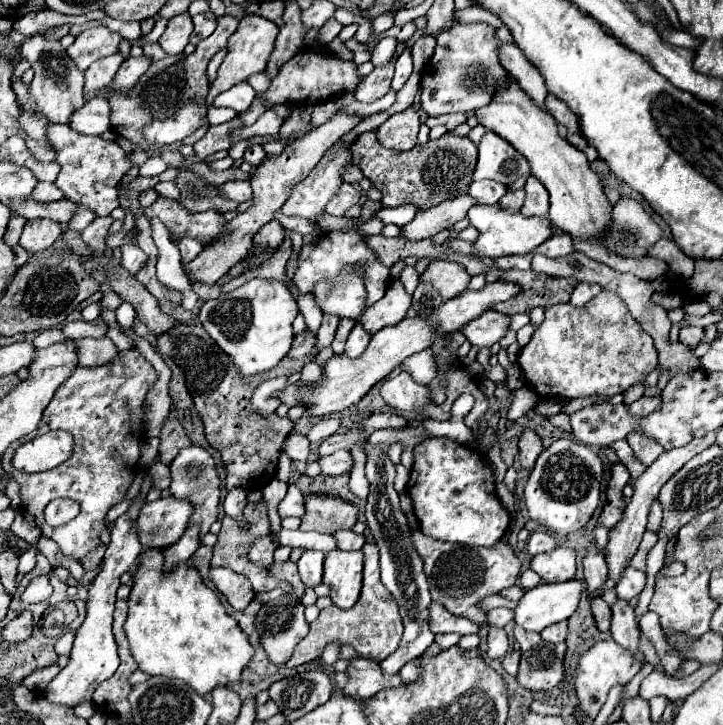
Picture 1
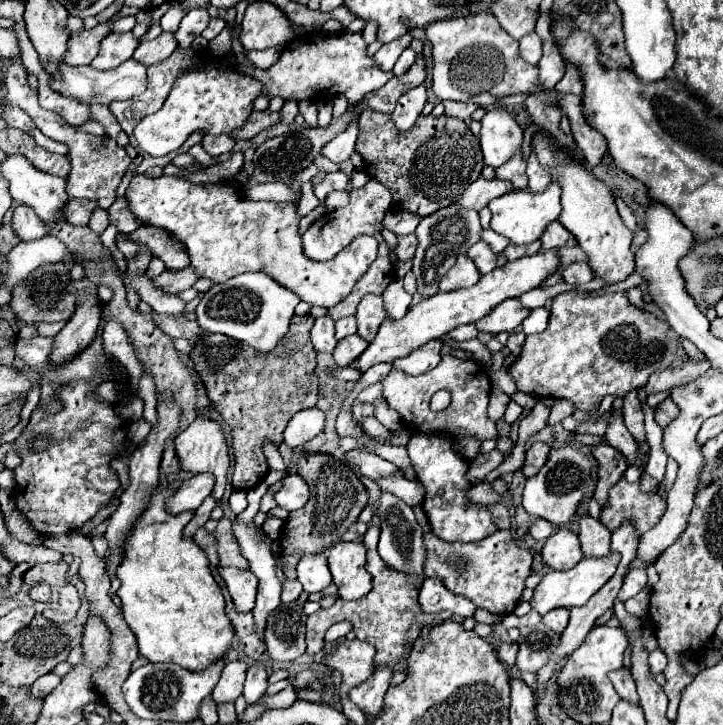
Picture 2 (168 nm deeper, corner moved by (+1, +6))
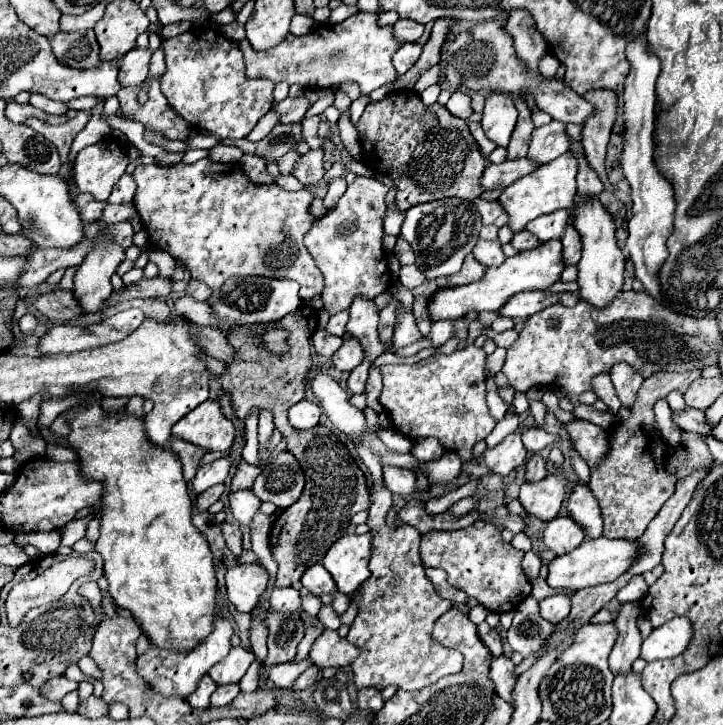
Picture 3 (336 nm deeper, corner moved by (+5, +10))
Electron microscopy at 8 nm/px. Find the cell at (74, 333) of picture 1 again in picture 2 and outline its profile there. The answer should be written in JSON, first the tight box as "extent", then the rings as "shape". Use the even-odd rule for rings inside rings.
{"extent":[37,322,67,338],"shape":[[[41,322],[41,324],[37,324],[37,330],[39,330],[41,336],[51,336],[53,338],[65,324],[67,322]]]}

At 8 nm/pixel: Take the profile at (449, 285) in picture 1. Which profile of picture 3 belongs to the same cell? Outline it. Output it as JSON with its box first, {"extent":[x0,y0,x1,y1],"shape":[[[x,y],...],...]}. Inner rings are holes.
{"extent":[437,254,487,288],"shape":[[[469,254],[469,256],[465,258],[463,268],[461,268],[455,276],[437,278],[437,284],[439,284],[439,288],[451,288],[454,286],[467,285],[471,284],[471,282],[481,280],[481,278],[485,276],[485,272],[487,272],[487,266],[481,264],[481,262],[477,262],[475,256]]]}

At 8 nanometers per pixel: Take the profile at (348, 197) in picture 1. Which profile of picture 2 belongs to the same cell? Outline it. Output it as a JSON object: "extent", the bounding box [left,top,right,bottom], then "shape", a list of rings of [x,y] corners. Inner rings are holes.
{"extent":[313,170,349,200],"shape":[[[339,170],[339,172],[329,172],[325,176],[325,180],[313,188],[313,192],[315,192],[315,196],[319,200],[325,200],[329,192],[333,192],[333,190],[347,190],[347,186],[349,186],[349,176]]]}

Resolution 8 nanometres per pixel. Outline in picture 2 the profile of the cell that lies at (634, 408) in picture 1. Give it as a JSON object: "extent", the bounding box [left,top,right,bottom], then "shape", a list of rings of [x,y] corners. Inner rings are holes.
{"extent":[655,400,677,426],"shape":[[[663,400],[661,404],[657,404],[655,406],[655,422],[659,424],[659,426],[663,426],[663,424],[669,424],[669,420],[673,420],[677,416],[677,406],[673,404],[673,400]]]}

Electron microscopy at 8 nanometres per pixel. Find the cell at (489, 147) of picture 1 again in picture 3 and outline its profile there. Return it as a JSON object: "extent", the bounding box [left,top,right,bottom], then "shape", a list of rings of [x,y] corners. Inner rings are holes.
{"extent":[481,92,517,146],"shape":[[[505,92],[487,94],[481,120],[485,136],[493,140],[497,146],[507,146],[515,122],[517,122],[517,108],[513,104],[513,98]]]}

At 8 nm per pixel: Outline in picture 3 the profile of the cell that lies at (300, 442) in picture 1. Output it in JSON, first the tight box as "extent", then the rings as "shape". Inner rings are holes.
{"extent":[289,400,321,430],"shape":[[[301,400],[289,410],[289,422],[297,430],[309,430],[319,424],[321,408],[311,400]]]}

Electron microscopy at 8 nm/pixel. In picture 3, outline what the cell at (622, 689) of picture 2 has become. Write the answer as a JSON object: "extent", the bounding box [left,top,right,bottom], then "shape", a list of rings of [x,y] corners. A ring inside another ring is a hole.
{"extent":[609,602,643,674],"shape":[[[627,602],[627,604],[621,604],[621,608],[613,620],[613,624],[617,628],[617,642],[609,656],[609,666],[611,666],[613,674],[631,670],[633,660],[639,658],[643,638],[637,628],[637,616],[639,616],[639,604]]]}

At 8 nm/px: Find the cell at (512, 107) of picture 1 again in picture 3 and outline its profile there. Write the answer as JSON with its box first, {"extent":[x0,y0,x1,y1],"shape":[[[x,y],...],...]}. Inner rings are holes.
{"extent":[573,200,625,308],"shape":[[[579,200],[579,204],[575,208],[577,208],[577,216],[573,216],[573,226],[577,228],[577,232],[581,234],[581,240],[583,240],[583,256],[577,264],[579,296],[581,296],[581,300],[587,300],[595,308],[605,308],[617,298],[617,294],[623,290],[623,282],[625,282],[625,276],[623,276],[625,256],[615,240],[617,228],[615,228],[613,218],[609,216],[609,212],[603,208],[603,204],[599,200]]]}

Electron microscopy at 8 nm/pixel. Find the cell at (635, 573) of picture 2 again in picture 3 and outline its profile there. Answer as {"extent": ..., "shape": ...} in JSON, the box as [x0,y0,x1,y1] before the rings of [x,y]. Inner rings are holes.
{"extent":[617,576,649,602],"shape":[[[635,576],[629,580],[629,584],[625,588],[621,588],[617,592],[617,600],[619,602],[639,602],[645,594],[647,594],[649,586],[645,584],[643,576]]]}

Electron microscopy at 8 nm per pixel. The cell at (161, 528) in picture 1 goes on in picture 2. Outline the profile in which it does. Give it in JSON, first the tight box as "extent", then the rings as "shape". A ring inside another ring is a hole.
{"extent":[165,474,213,514],"shape":[[[197,474],[189,480],[185,480],[175,494],[165,498],[167,512],[181,514],[181,512],[195,512],[201,502],[211,494],[213,490],[213,476],[209,474]]]}

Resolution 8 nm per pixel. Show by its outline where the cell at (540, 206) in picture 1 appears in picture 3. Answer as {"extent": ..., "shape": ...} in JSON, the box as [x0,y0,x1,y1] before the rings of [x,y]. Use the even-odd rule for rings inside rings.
{"extent":[529,120,571,164],"shape":[[[551,120],[551,124],[535,128],[529,146],[529,156],[533,156],[533,160],[541,160],[541,164],[547,164],[563,152],[567,152],[569,144],[571,142],[569,134],[565,132],[565,124]]]}

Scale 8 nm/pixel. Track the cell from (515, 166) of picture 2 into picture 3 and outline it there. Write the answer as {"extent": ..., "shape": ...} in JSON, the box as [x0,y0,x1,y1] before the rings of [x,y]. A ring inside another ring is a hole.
{"extent":[507,96,535,160],"shape":[[[517,96],[515,98],[515,106],[519,110],[519,120],[517,120],[517,126],[513,130],[513,136],[511,136],[511,142],[507,146],[507,158],[509,160],[515,160],[515,158],[521,158],[521,156],[527,156],[527,150],[529,150],[529,142],[531,142],[531,134],[535,130],[535,124],[531,120],[531,112],[523,100],[523,96]]]}

